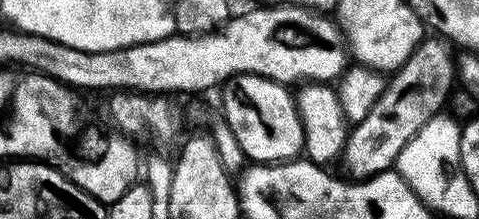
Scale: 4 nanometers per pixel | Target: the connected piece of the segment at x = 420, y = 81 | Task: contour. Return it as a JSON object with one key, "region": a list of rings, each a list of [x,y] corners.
{"region":[[[422,39],[421,45],[411,54],[411,58],[407,58],[407,62],[403,62],[403,66],[392,73],[391,79],[386,83],[385,92],[379,102],[375,102],[375,106],[371,108],[371,114],[367,114],[363,122],[352,125],[349,137],[345,140],[343,153],[345,168],[350,172],[350,177],[368,178],[377,176],[380,172],[390,171],[396,165],[397,155],[401,153],[403,146],[407,146],[407,142],[411,142],[411,138],[415,138],[415,134],[419,134],[419,130],[427,126],[432,116],[438,115],[444,109],[441,107],[444,106],[453,84],[455,88],[455,63],[453,64],[453,56],[449,53],[450,45],[444,39],[432,39]]]}

